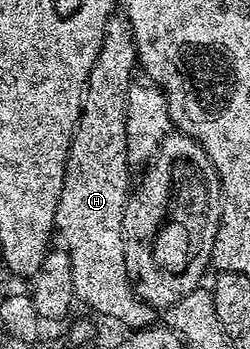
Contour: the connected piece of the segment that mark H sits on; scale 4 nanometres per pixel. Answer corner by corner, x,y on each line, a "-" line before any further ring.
111,17
106,26
104,40
100,48
100,56
96,56
96,64
92,64
90,75
86,81
86,91
82,93
82,111
70,141
70,151
66,157
66,171
62,181
62,191
58,197
58,207
54,217
54,229
57,237
62,237
61,249
70,258
70,272
74,285
74,297
83,302
90,310
95,310
102,318
122,318
127,331
148,330
155,325
155,307
135,297
134,290
126,276
122,261
122,212
126,196
132,188
132,167
125,158
125,118
126,97
132,83
130,73
136,70
134,40
130,37
130,29
121,17

